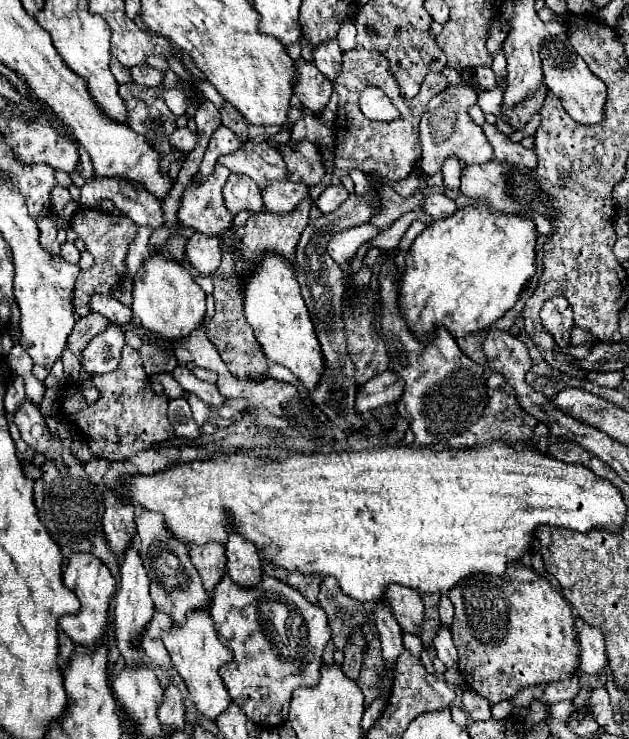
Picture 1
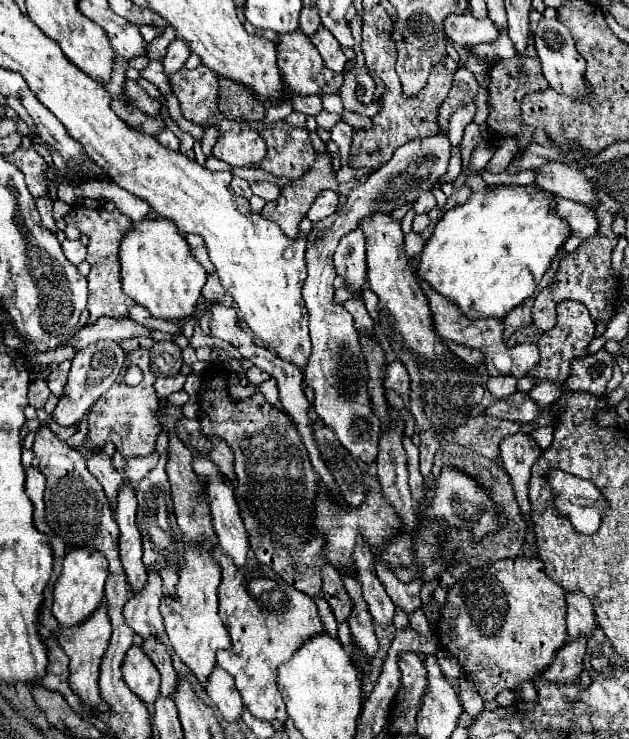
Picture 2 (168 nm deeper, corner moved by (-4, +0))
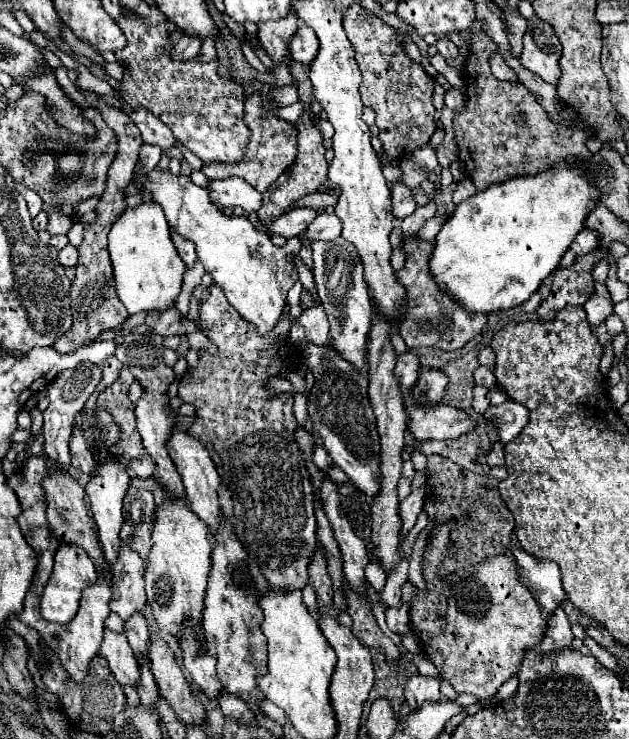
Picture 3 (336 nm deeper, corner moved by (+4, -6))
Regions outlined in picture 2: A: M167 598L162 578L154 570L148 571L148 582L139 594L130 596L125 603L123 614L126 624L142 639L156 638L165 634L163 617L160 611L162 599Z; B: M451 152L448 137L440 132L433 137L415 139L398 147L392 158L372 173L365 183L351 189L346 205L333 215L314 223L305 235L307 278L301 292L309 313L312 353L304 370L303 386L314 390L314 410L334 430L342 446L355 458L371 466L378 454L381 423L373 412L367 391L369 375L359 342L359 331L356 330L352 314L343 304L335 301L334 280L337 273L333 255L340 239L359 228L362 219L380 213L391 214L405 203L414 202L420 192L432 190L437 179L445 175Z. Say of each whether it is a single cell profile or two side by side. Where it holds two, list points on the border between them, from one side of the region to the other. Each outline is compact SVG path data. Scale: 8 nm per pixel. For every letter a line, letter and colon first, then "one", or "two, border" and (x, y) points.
A: one
B: one

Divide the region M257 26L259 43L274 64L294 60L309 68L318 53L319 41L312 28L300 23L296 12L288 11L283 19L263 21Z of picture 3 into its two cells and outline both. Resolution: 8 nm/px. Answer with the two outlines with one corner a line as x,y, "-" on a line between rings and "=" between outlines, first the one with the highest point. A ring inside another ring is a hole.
291,10
283,19
263,21
257,25
259,43
266,50
267,55
270,55
274,64
281,62
290,64
288,40
296,33
299,24
300,20
296,12
=
300,23
294,35
288,40
288,50
291,60
309,68
319,48
318,37
312,28

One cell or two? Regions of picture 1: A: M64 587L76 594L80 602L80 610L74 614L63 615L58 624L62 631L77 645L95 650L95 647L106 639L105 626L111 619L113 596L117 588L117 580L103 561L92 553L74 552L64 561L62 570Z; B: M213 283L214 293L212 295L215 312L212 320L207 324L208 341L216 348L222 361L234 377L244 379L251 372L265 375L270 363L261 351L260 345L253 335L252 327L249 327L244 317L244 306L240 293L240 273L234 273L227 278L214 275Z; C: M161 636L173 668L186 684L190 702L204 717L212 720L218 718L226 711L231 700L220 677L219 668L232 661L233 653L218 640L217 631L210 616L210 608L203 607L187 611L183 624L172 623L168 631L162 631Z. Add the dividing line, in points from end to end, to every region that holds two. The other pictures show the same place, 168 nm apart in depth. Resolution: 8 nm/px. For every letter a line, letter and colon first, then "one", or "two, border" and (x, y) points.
A: one
B: one
C: one

